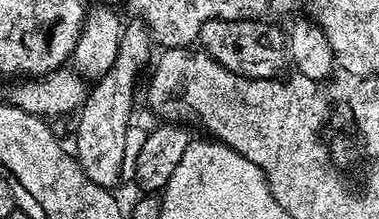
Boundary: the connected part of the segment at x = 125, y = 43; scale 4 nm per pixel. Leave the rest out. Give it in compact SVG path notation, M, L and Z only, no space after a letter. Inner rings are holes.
M139 21L127 23L118 44L118 54L110 72L106 72L87 91L84 104L78 111L80 119L76 122L76 150L74 157L94 184L116 188L120 182L120 173L126 165L126 136L129 126L133 125L132 93L136 90L136 77L140 66L147 67L153 57L154 43L145 27Z

